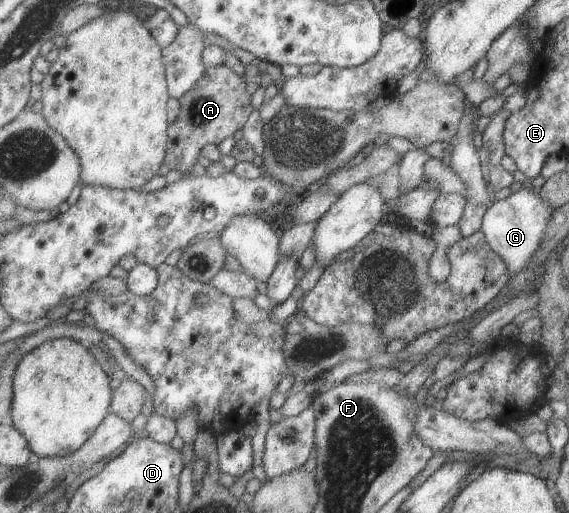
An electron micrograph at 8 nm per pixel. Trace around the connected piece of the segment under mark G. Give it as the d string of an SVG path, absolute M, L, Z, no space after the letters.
M527 183L516 192L511 192L508 198L494 201L485 210L481 219L481 232L488 247L504 264L510 276L522 272L526 264L530 264L534 252L542 244L546 234L546 222L550 220L552 206L538 196L538 188L534 183Z

